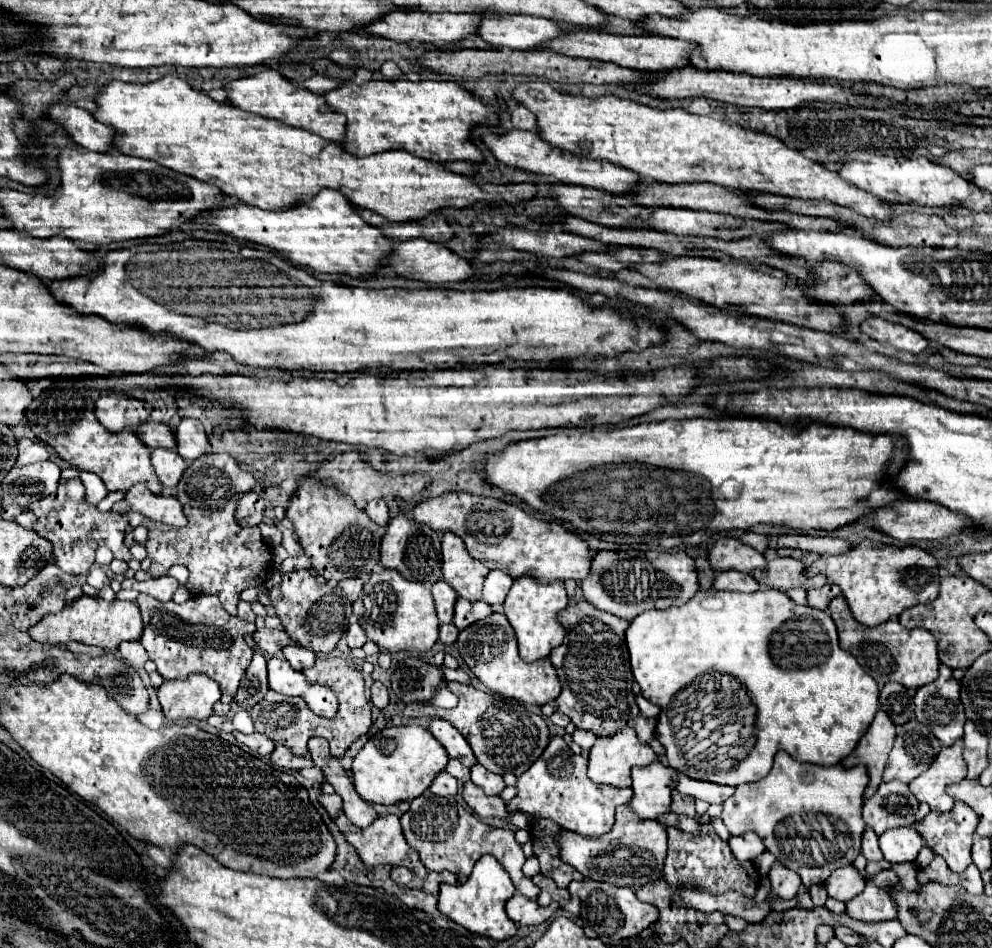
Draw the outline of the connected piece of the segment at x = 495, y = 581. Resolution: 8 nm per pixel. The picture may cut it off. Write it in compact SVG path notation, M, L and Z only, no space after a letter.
M490 571L486 581L484 581L484 589L482 589L482 601L486 601L488 605L492 605L494 609L500 609L500 605L504 603L508 589L512 585L512 579L502 573L502 571Z

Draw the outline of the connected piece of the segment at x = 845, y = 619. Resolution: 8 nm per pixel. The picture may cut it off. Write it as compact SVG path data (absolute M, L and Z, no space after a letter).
M842 595L834 597L830 601L828 611L838 627L840 647L844 651L852 653L858 659L858 663L864 667L864 671L876 679L878 685L884 685L888 681L896 681L896 683L902 683L906 687L918 689L918 687L922 687L938 677L938 667L940 667L938 645L936 645L930 631L920 629L920 627L906 629L898 623L898 619L890 619L890 621L876 625L876 627L860 625L852 617L852 611Z

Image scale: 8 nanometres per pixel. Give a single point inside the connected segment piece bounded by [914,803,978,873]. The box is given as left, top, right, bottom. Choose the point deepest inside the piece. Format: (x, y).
(949, 835)

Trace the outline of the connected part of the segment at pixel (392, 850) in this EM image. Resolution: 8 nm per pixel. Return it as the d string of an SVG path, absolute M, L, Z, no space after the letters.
M334 793L334 795L320 795L318 801L320 801L320 803L324 805L324 809L334 817L334 823L338 825L340 833L342 833L342 835L346 837L346 841L358 851L360 859L362 859L366 865L370 865L370 867L378 867L378 865L392 865L392 867L398 867L398 865L402 865L404 857L410 853L410 845L406 843L406 839L404 839L404 835L402 835L402 827L400 827L400 821L398 821L396 815L378 817L370 827L360 829L360 827L352 825L352 823L346 819L346 815L344 815L344 811L342 811L342 801L340 801L340 797L338 797L336 793Z

